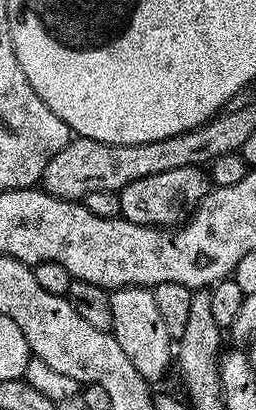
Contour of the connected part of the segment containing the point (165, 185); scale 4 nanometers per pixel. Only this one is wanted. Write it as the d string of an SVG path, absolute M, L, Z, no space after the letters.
M201 167L167 169L167 173L155 173L146 179L131 181L121 190L121 218L144 227L177 225L197 210L211 190L211 179Z

